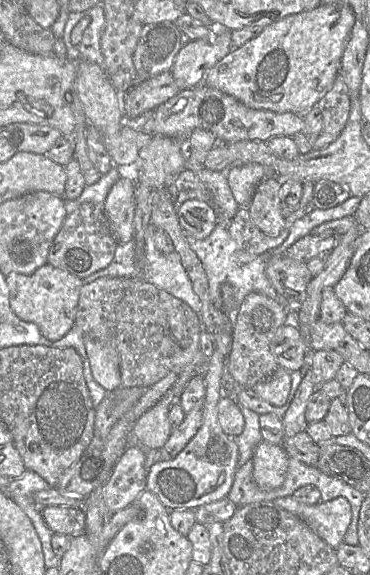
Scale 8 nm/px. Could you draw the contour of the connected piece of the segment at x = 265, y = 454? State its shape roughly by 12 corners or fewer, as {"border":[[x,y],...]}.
{"border":[[282,445],[255,448],[253,480],[262,489],[280,487],[289,456]]}

